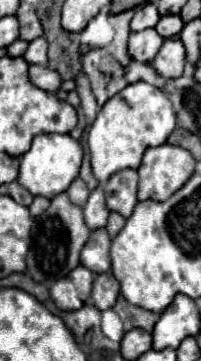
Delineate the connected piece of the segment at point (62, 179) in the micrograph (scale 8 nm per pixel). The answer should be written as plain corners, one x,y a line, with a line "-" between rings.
38,134
32,140
32,148
20,156
18,182
32,196
54,198
56,194
66,192
68,186
78,178
82,156
84,156
84,150
80,142
74,140
70,134

